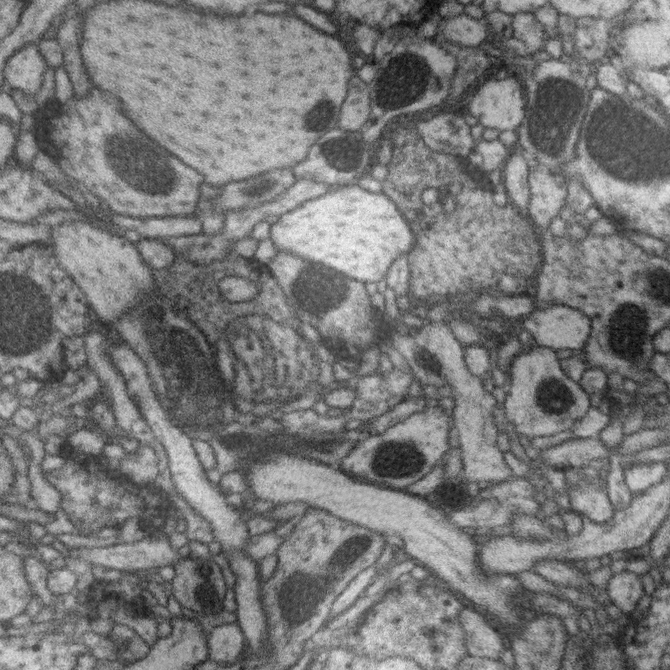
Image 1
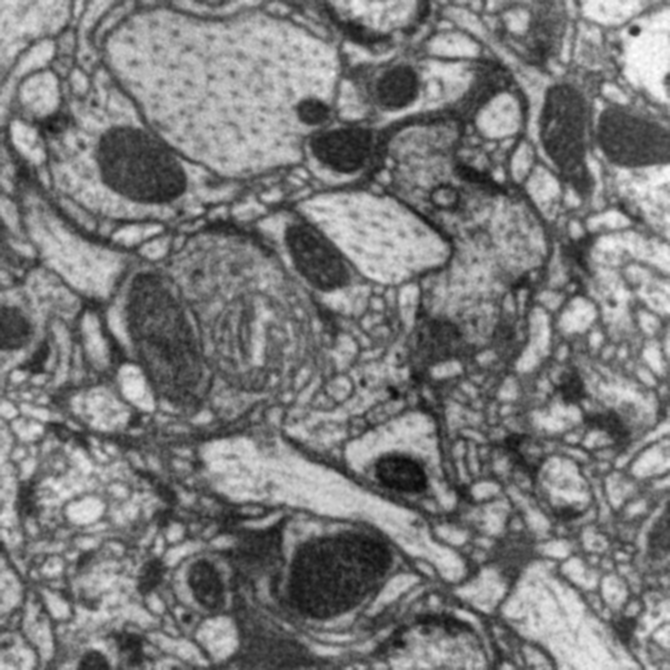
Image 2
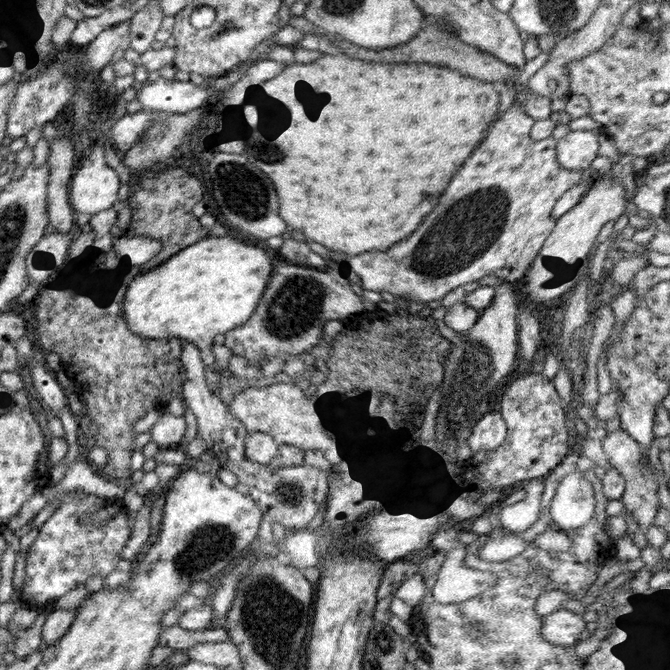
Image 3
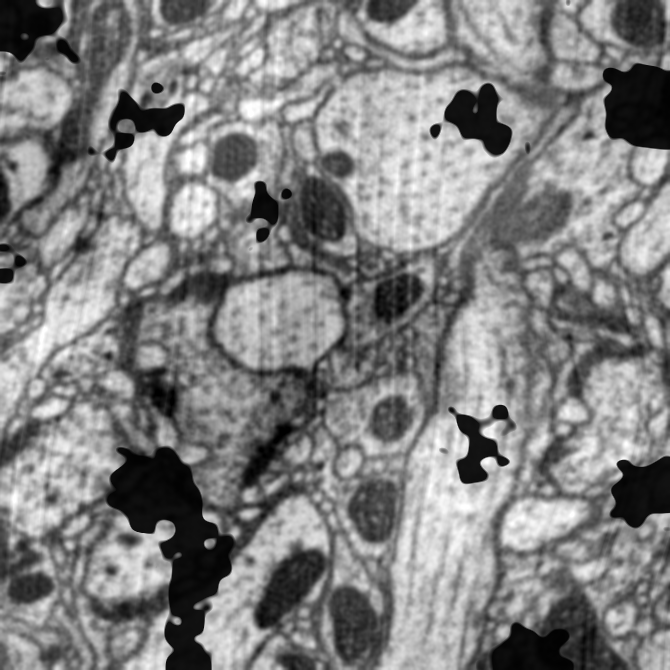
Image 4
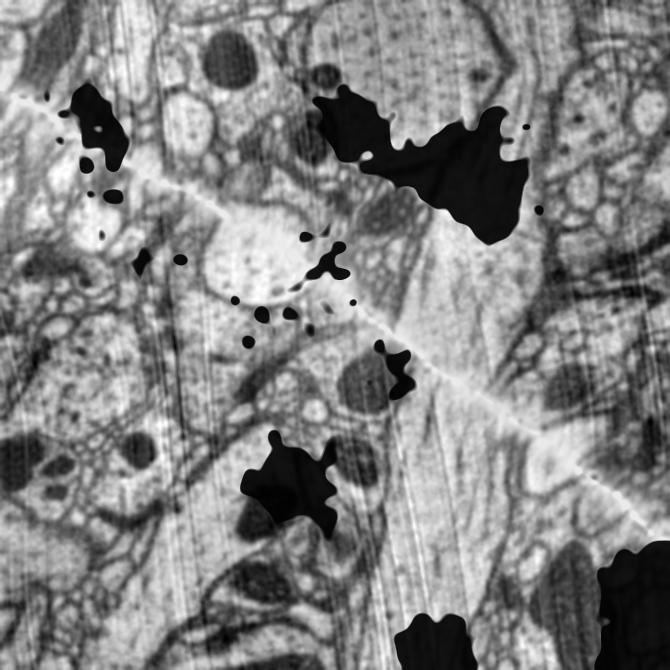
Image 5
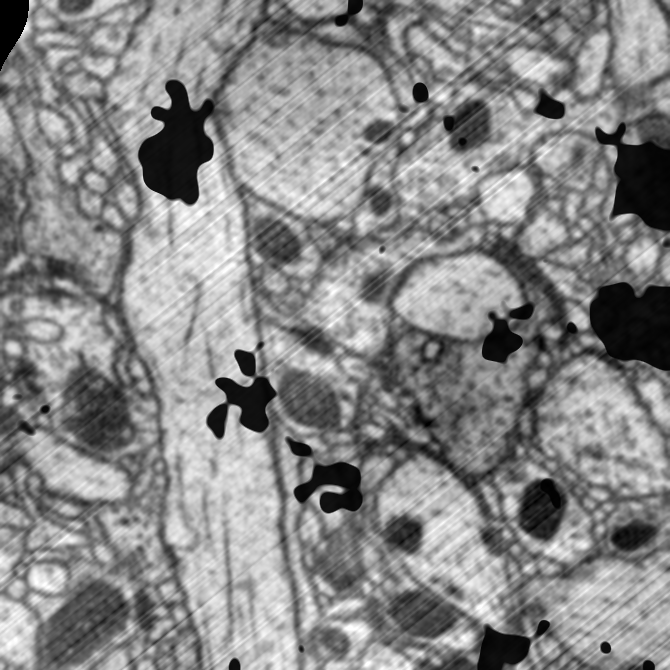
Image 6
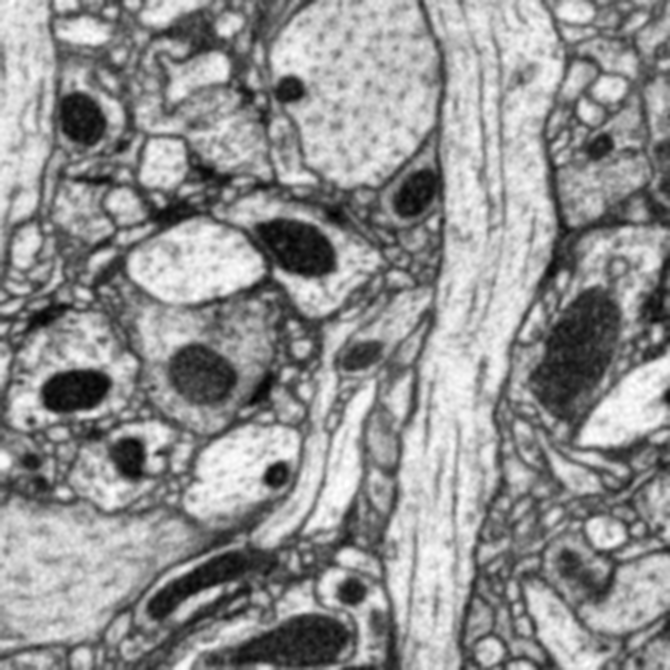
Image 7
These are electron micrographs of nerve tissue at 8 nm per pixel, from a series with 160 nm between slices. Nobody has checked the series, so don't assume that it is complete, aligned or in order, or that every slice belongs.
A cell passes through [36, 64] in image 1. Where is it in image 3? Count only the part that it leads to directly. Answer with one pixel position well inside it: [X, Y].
[577, 149]

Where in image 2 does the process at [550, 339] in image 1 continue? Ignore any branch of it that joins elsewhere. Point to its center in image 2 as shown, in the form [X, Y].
[577, 315]

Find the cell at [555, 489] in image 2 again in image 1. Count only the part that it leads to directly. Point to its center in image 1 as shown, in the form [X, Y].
[589, 498]

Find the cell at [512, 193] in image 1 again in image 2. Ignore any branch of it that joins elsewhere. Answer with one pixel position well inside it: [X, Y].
[519, 161]

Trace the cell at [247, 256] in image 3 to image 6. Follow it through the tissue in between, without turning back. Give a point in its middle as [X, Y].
[470, 297]

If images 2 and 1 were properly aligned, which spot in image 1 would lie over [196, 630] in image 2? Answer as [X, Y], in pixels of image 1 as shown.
[203, 648]

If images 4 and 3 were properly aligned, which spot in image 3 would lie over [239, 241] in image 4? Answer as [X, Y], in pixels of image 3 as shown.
[145, 225]

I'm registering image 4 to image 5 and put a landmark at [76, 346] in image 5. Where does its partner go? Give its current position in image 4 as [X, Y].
[50, 431]

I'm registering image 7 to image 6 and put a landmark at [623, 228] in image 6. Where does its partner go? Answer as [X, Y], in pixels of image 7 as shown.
[36, 194]

